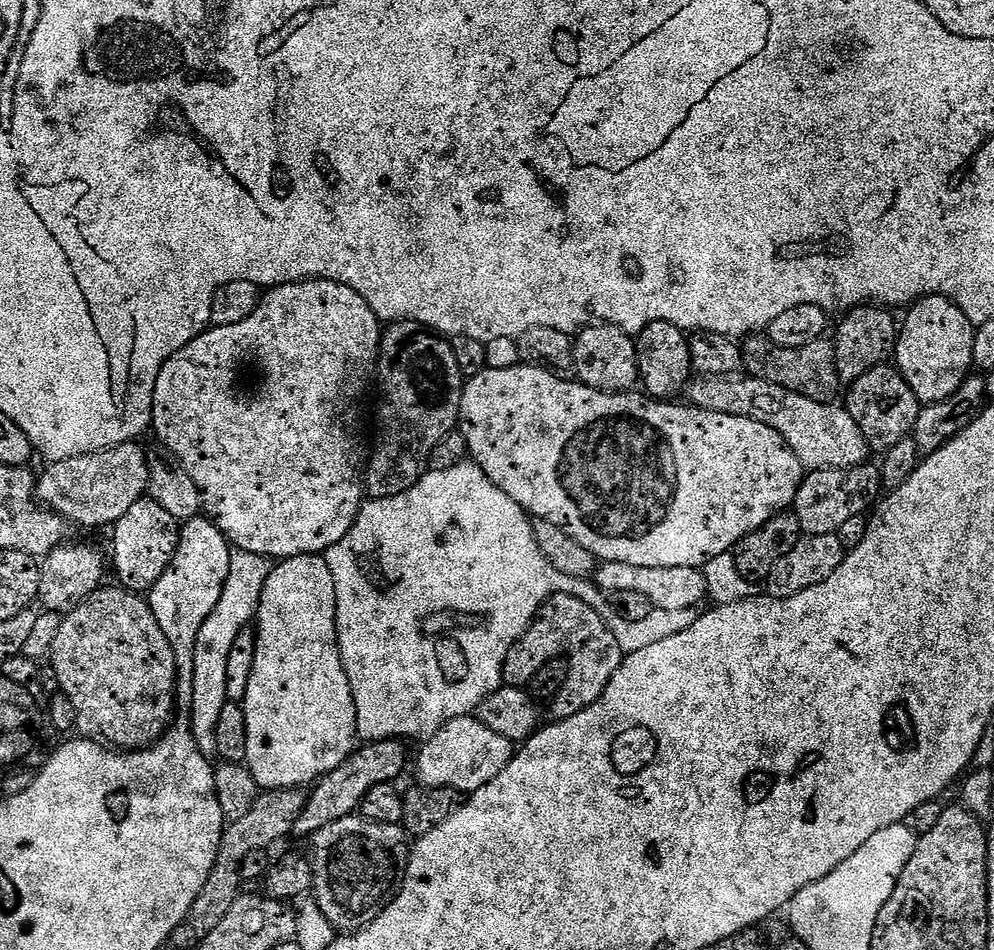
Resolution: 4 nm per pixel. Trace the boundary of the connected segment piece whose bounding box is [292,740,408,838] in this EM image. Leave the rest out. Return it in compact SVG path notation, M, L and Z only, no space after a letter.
M399 740L368 742L357 747L352 755L346 758L346 762L342 762L342 766L315 781L314 787L308 792L305 808L293 823L292 832L308 838L315 837L318 830L353 815L371 788L399 781L399 776L404 772L404 763L408 760L408 752L403 747L405 745Z

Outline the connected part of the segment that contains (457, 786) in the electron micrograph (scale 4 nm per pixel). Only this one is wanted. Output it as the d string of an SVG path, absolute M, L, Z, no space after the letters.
M475 715L448 720L423 741L422 747L416 760L419 783L426 788L447 788L456 794L471 794L498 778L514 755L513 741L502 738L502 734L494 734L494 730Z

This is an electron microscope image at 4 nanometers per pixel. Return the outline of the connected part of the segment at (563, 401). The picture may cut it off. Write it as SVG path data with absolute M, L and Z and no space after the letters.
M523 362L510 370L485 367L469 375L464 392L460 395L458 431L464 437L464 446L471 463L479 466L486 478L494 486L498 486L498 490L502 490L519 508L523 508L529 517L558 526L558 530L574 538L574 542L586 546L586 550L590 550L597 561L605 564L622 562L626 566L647 568L703 569L712 559L732 552L739 540L770 522L773 516L783 513L796 499L796 491L804 481L806 469L800 465L787 442L768 426L762 426L760 422L754 422L745 416L711 412L687 403L661 402L651 398L639 400L636 394L599 392L571 379L559 380L556 376L559 375L555 371Z

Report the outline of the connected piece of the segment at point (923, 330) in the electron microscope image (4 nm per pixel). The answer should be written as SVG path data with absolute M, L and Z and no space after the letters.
M943 298L918 300L907 309L907 312L908 317L905 318L904 325L898 328L898 335L894 340L894 367L921 405L937 404L953 396L962 386L964 379L973 371L972 355L976 337L974 326L965 318L960 308Z

